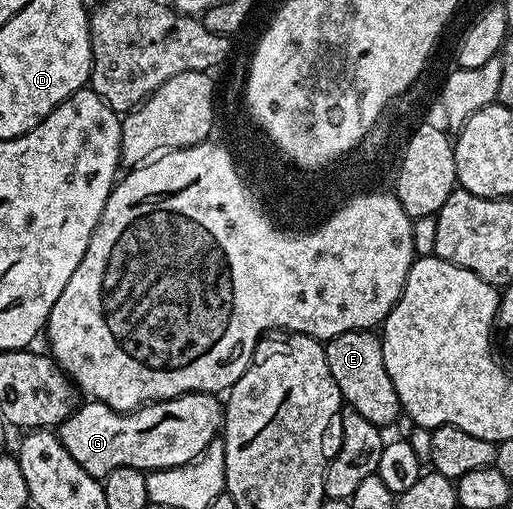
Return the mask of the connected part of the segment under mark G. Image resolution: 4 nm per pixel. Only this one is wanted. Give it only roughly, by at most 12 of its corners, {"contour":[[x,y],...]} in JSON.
{"contour":[[211,392],[116,412],[89,400],[57,425],[87,474],[189,464],[218,439]]}

